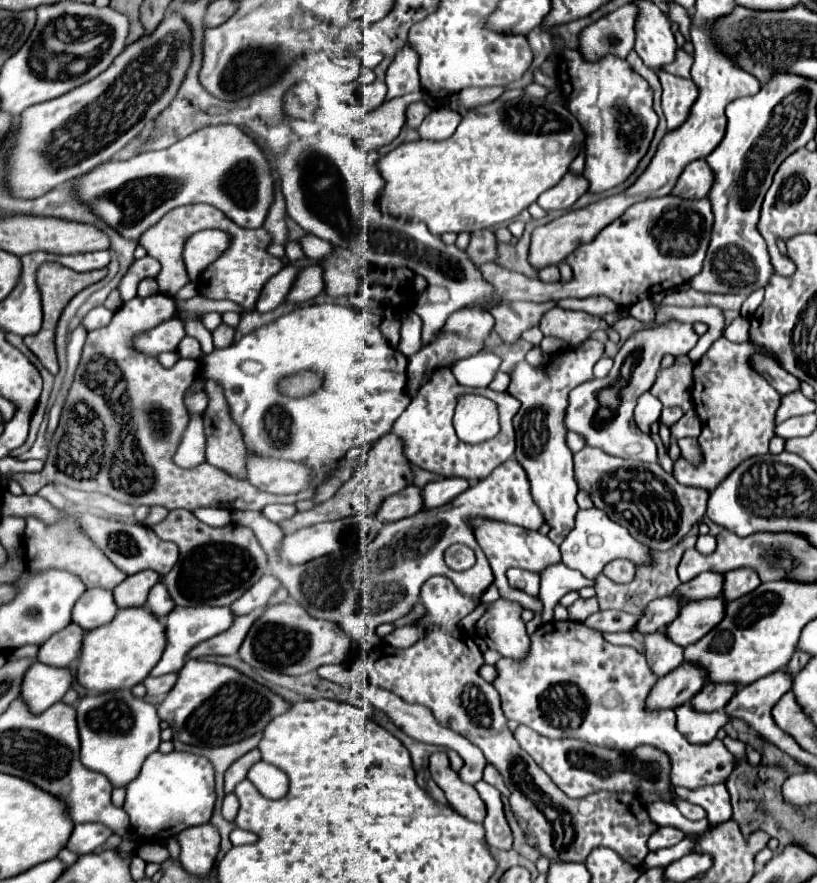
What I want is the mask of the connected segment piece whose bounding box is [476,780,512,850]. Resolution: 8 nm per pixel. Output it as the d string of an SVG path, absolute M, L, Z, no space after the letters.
M484 780L476 782L476 790L478 790L478 794L484 800L486 810L488 810L488 814L484 818L486 842L492 848L498 848L498 850L510 850L510 846L512 846L512 832L510 832L510 828L506 824L506 818L504 818L500 792L494 786L490 786L488 782L484 782Z

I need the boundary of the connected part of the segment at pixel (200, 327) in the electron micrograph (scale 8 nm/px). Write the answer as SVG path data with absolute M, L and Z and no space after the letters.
M200 320L185 321L186 334L192 336L200 342L202 352L210 354L215 349L212 344L212 334L209 332Z

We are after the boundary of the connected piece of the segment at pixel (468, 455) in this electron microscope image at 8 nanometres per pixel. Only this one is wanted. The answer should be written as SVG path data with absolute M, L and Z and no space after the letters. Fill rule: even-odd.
M438 368L432 372L430 380L418 390L418 394L412 398L410 406L406 408L406 412L402 412L402 416L394 424L392 432L406 440L406 458L410 462L414 462L418 468L430 470L430 472L446 476L446 478L458 476L458 478L464 478L470 482L478 482L478 480L484 480L496 466L500 466L502 462L512 458L514 446L516 446L516 434L514 434L512 420L518 414L518 408L520 408L520 402L514 400L514 396L510 396L508 392L494 392L488 386L486 388L462 386L450 372L450 368ZM462 388L466 388L466 392L470 392L470 394L486 396L498 404L500 432L496 438L482 442L482 444L466 444L454 434L452 416L454 416L456 398L462 394Z

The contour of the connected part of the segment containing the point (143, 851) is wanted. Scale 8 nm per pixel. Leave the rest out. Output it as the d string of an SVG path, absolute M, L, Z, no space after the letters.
M145 842L137 850L137 855L145 862L163 863L170 855L165 846Z

